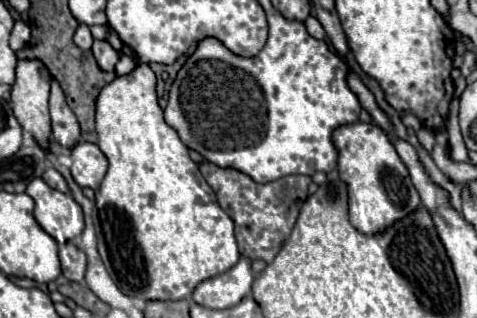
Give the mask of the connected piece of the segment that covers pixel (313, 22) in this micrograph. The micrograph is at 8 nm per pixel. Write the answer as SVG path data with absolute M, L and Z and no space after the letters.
M317 17L305 19L305 27L307 27L309 35L313 35L315 39L325 39L325 37L327 37L327 35L325 35L325 29L323 29L323 25L317 21Z

